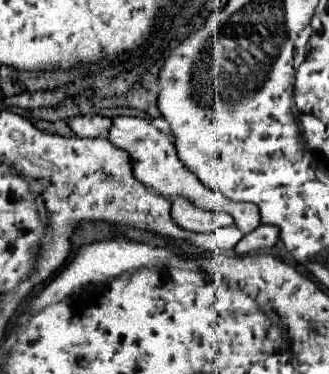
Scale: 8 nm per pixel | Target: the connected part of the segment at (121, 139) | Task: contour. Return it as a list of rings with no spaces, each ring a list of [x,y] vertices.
[[[114,117],[112,121],[114,121],[114,125],[110,129],[108,139],[112,141],[112,145],[116,145],[116,147],[120,147],[120,149],[124,149],[124,151],[130,153],[130,157],[132,157],[132,171],[134,171],[134,177],[140,183],[144,183],[146,187],[150,185],[160,195],[188,197],[196,207],[210,209],[210,211],[230,213],[234,217],[236,225],[244,233],[250,233],[250,231],[254,231],[260,225],[260,213],[258,213],[258,207],[254,203],[236,203],[236,201],[230,201],[228,197],[220,195],[218,191],[212,191],[210,187],[202,185],[202,181],[198,181],[198,177],[194,173],[190,173],[188,169],[184,169],[184,165],[176,157],[174,141],[168,135],[164,135],[162,131],[158,131],[152,125],[152,121],[142,119],[142,117]]]

